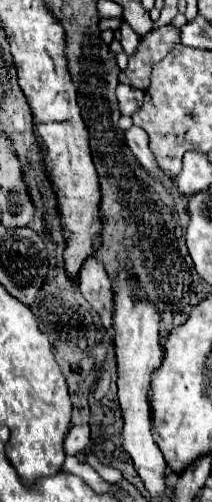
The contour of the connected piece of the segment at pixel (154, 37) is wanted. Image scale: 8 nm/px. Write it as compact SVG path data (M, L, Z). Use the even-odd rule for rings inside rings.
M174 25L152 29L148 35L144 35L140 39L136 53L128 59L126 71L120 71L120 77L118 77L120 83L128 83L128 85L138 87L138 89L146 89L150 83L152 67L160 59L164 59L164 55L176 43L180 43L180 35L178 35L178 29Z

